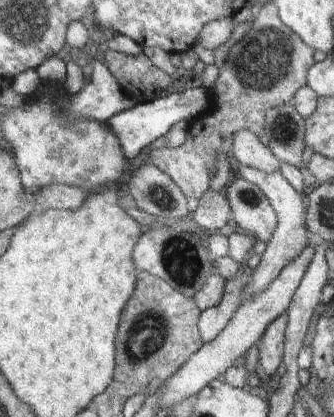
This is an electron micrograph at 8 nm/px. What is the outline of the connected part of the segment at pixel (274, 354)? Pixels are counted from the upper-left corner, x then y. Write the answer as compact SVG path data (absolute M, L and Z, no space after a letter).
M287 312L279 315L270 325L268 325L259 346L259 359L262 369L266 375L274 375L276 369L280 367L283 361L284 353L284 334L287 324Z

